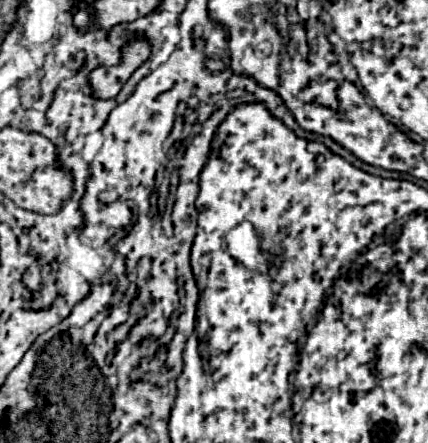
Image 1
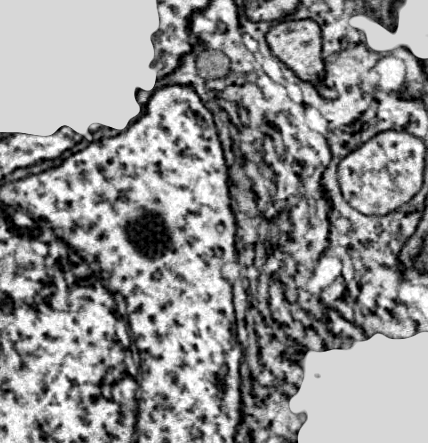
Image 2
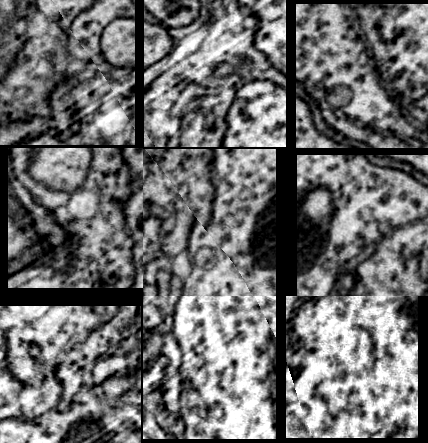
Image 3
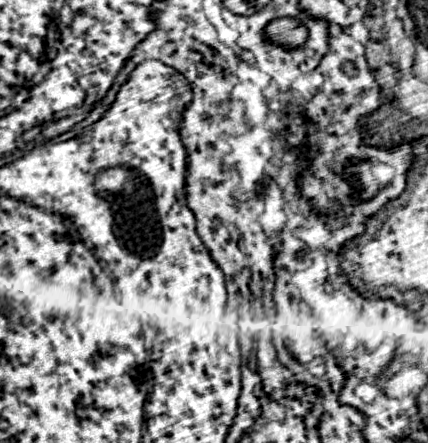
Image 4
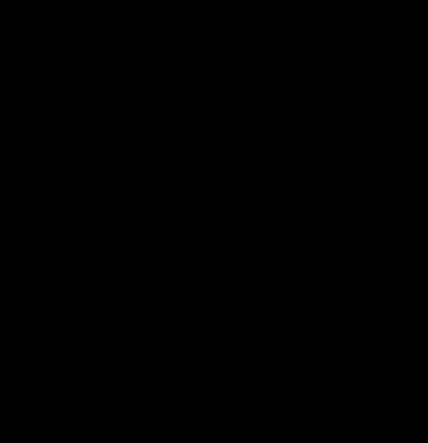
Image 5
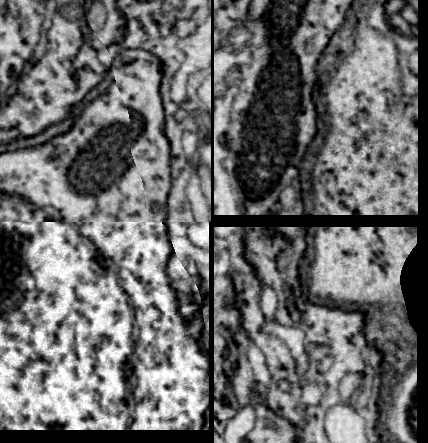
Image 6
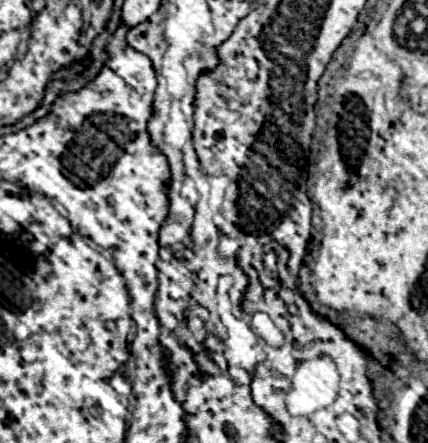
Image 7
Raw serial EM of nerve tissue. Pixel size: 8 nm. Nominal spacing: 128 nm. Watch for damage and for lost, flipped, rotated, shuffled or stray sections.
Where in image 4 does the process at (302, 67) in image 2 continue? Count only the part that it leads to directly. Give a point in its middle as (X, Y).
(286, 32)

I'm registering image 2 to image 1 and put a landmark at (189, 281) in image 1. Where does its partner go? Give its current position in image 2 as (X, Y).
(238, 281)

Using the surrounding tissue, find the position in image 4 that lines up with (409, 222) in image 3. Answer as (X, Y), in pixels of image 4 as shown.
(26, 206)

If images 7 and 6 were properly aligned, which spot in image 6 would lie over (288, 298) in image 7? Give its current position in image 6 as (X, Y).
(274, 294)

